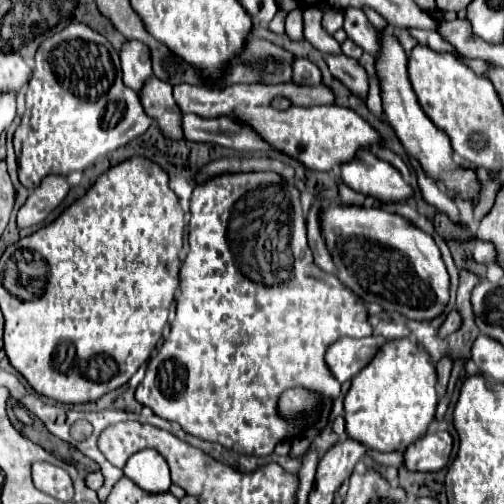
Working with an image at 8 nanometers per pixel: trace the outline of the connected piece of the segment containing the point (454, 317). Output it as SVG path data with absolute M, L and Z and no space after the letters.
M453 309L451 313L447 313L447 317L445 317L443 325L439 327L439 337L447 337L449 333L457 331L457 329L459 329L459 325L461 325L461 315Z

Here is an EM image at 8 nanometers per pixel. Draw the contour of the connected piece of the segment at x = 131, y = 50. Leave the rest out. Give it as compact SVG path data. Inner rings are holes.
M129 41L121 49L121 67L123 67L123 83L133 91L141 93L145 81L153 75L149 49L139 41Z

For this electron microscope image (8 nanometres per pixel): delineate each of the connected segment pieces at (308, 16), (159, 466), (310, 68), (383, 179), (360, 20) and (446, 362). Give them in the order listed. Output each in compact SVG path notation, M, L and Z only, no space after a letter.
M315 6L308 7L304 11L305 39L323 54L339 55L342 53L340 44L323 29L321 25L322 18L323 13Z
M143 449L127 461L123 473L149 493L167 491L171 485L167 461L155 449Z
M295 59L293 83L297 83L297 85L319 85L321 83L321 71L309 59Z
M361 151L355 161L341 165L341 179L367 197L381 203L405 203L413 197L413 187L387 161L369 151Z
M343 9L343 29L347 33L349 39L353 39L359 47L363 47L363 51L375 55L379 45L377 45L377 33L375 33L375 27L367 21L365 13L361 9Z
M443 357L439 363L437 363L437 379L439 379L439 385L447 387L447 381L449 381L449 375L451 375L451 357Z

